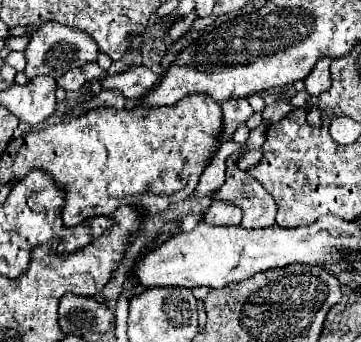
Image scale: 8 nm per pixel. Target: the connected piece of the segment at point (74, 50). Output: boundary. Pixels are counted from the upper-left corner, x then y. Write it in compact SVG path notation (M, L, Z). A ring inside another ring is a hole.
M44 23L40 29L36 29L30 37L28 47L24 49L26 57L26 69L24 75L28 79L34 79L38 75L48 75L52 79L58 79L70 69L76 69L88 61L96 61L98 57L98 45L80 29L72 29L60 23Z

